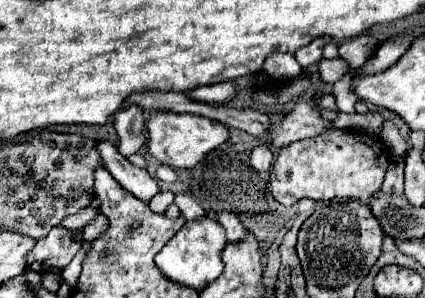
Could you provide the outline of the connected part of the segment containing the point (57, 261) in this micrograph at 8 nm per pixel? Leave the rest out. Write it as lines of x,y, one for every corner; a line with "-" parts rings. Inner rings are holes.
56,227
46,237
36,241
36,247
32,249
32,253
28,253
28,269
36,273
64,269
80,251
80,247
82,241
78,241
72,231

